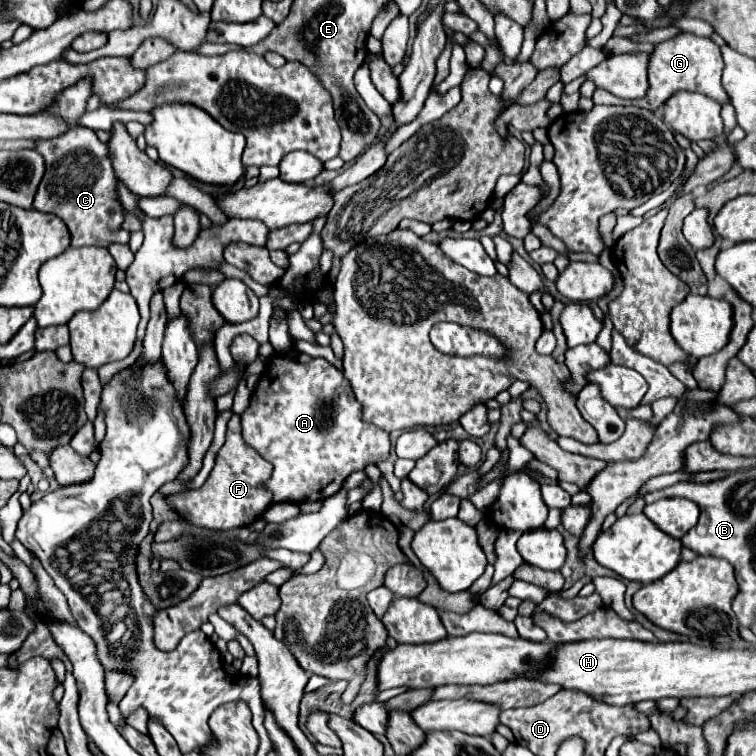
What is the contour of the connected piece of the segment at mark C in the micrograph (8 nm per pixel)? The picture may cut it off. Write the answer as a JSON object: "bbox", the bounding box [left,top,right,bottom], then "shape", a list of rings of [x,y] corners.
{"bbox":[34,84,130,246],"shape":[[[72,84],[62,92],[62,100],[54,108],[46,108],[52,116],[62,116],[70,128],[54,140],[36,140],[36,150],[46,160],[46,174],[38,186],[34,208],[40,212],[52,212],[62,218],[70,230],[72,246],[108,246],[112,242],[128,242],[130,232],[122,230],[122,210],[116,194],[116,176],[104,142],[96,138],[90,128],[78,126],[78,120],[86,112],[90,98],[90,84]]]}

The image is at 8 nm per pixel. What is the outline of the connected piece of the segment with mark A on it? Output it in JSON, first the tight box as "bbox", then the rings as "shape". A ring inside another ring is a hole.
{"bbox":[242,354,390,502],"shape":[[[282,354],[268,358],[266,372],[252,392],[250,406],[242,412],[242,436],[246,444],[250,444],[262,458],[266,458],[274,466],[272,478],[268,480],[268,488],[274,494],[272,502],[324,500],[340,490],[342,482],[352,470],[364,470],[366,464],[385,461],[390,450],[388,434],[362,422],[360,404],[356,402],[350,382],[344,378],[342,370],[338,370],[324,358],[300,364]]]}

